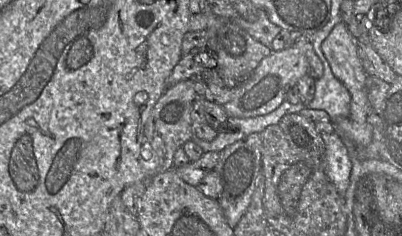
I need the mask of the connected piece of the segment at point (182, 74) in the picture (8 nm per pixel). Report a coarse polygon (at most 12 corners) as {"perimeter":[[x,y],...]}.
{"perimeter":[[208,48],[183,56],[167,79],[167,88],[199,79],[216,69],[216,54]]}

